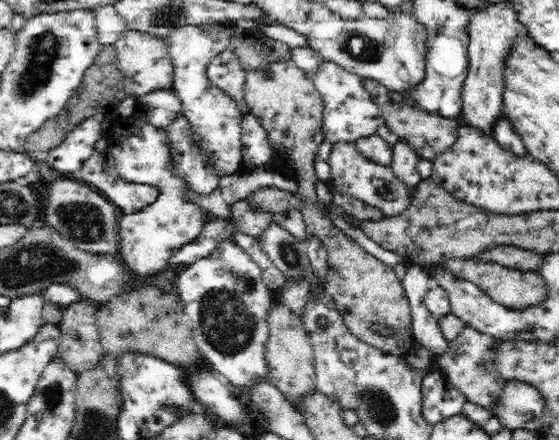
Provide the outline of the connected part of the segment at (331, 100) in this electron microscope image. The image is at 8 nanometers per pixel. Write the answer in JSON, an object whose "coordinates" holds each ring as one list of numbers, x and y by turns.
{"coordinates":[[322,61,319,70,310,76,324,102,324,137,331,143,355,142,357,139,371,136,384,123,381,107,377,107,377,98,365,89,363,77,347,72,342,66,329,61]]}

